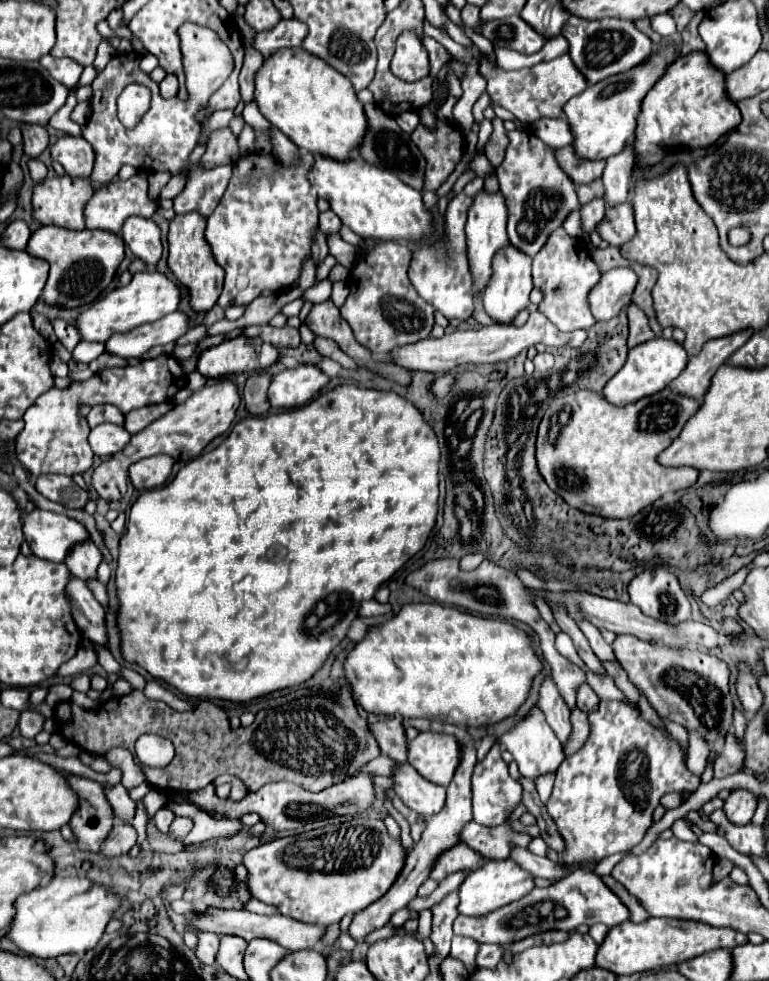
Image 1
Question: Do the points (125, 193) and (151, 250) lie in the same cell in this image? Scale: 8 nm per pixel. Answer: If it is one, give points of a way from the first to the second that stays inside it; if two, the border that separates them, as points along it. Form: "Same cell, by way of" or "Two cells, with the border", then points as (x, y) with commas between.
Two cells, with the border (120, 234), (123, 223), (129, 217), (139, 216), (147, 219), (151, 218)

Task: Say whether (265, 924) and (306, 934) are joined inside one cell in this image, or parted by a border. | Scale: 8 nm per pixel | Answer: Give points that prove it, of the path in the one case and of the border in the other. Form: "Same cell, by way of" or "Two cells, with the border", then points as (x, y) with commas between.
Same cell, by way of (286, 930)

